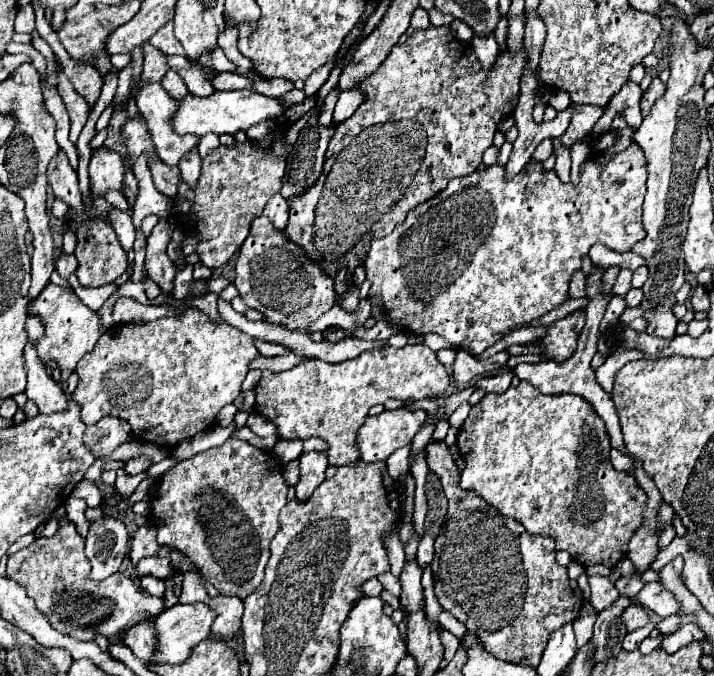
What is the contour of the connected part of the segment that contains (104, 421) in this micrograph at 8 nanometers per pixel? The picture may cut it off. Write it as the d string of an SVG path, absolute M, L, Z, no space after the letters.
M113 416L101 418L101 422L87 426L83 434L83 442L93 452L95 458L109 456L115 448L119 448L127 440L131 440L129 422Z

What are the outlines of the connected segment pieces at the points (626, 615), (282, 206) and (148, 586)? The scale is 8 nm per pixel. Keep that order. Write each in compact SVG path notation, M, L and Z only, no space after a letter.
M637 604L627 606L627 608L623 610L621 618L623 618L623 624L625 624L627 632L633 632L633 630L643 628L643 626L649 624L649 616L647 616L647 612L645 612L641 606L637 606Z
M281 194L271 196L271 200L267 202L263 214L273 222L275 230L283 230L287 224L287 216L289 216L289 204Z
M143 576L139 580L141 580L141 588L147 594L151 594L151 596L163 596L163 592L165 592L165 580L151 578L151 576Z

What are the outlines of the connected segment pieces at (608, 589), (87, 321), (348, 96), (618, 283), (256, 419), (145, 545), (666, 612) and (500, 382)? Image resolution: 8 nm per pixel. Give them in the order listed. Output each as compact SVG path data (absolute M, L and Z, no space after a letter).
M591 576L589 586L591 586L591 604L595 606L597 612L609 608L619 596L617 588L605 576Z
M55 284L45 286L45 290L39 294L39 298L29 302L29 312L39 314L45 324L45 336L37 344L38 357L43 362L55 360L57 366L61 368L61 382L65 382L69 378L69 374L75 370L77 362L83 358L83 354L93 350L97 340L105 332L101 328L99 314L89 310L71 290L59 288Z
M345 90L339 94L339 100L335 104L335 110L333 110L333 122L343 122L347 120L355 110L357 106L365 100L365 96L359 92L359 90Z
M621 269L612 289L613 294L625 296L632 288L631 286L632 272L627 269Z
M250 412L246 426L251 429L253 433L260 437L267 437L268 435L276 435L277 429L271 422L267 422L263 416L255 412Z
M145 524L141 526L135 536L133 536L133 542L131 542L131 560L133 560L133 566L137 564L137 560L145 558L145 556L153 556L155 552L159 550L159 544L155 540L155 530L153 530L153 524Z
M647 582L641 588L641 592L635 596L635 602L641 604L643 608L647 608L647 610L653 610L661 618L675 614L677 608L679 608L679 604L673 598L673 594L663 590L657 582Z
M507 370L507 372L503 372L503 374L495 374L495 376L489 376L489 378L481 378L481 380L477 380L475 384L477 384L477 388L481 388L481 390L485 390L485 392L503 394L503 392L509 388L513 376L515 376L515 374L513 374L511 370Z

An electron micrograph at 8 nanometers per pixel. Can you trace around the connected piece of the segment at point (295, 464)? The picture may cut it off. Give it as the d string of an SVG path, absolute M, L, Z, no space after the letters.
M295 458L295 460L291 460L289 464L285 464L283 474L285 474L285 482L287 482L289 486L295 486L295 482L299 480L299 460Z

